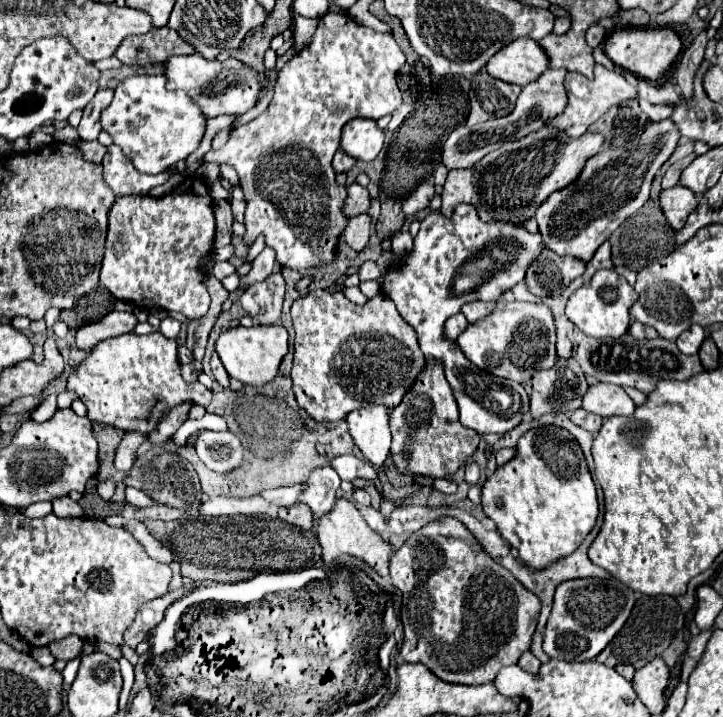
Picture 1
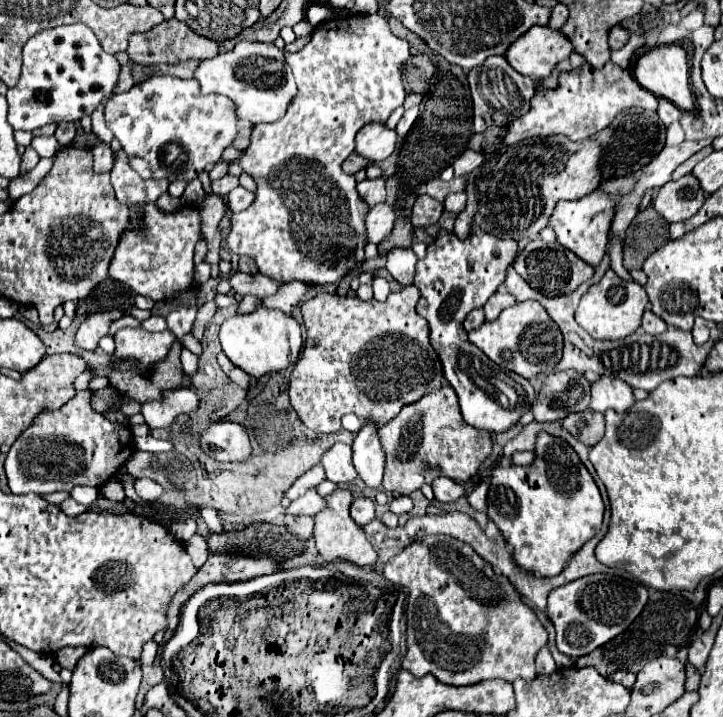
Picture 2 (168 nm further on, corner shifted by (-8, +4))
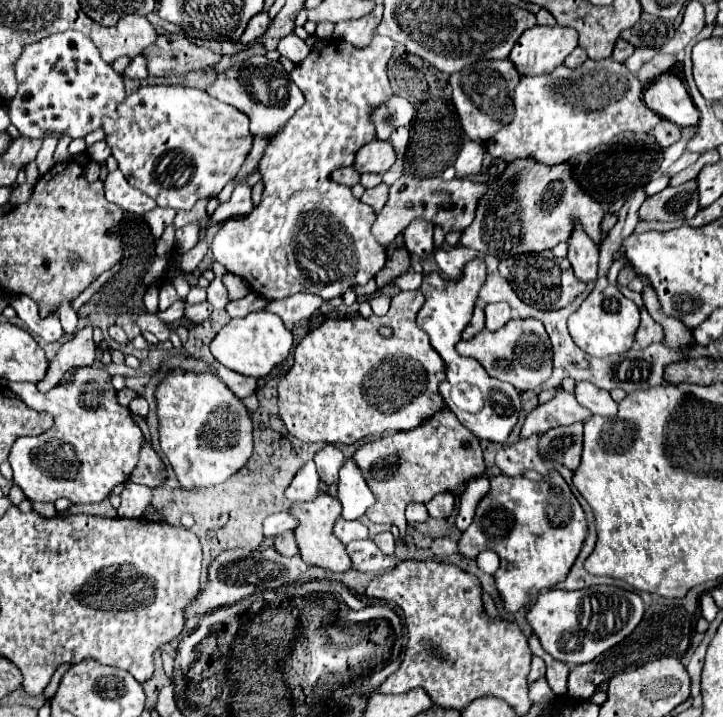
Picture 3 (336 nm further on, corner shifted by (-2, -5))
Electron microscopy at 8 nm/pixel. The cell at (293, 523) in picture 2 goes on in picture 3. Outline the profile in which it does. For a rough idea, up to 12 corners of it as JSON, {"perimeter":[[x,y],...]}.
{"perimeter":[[292,531],[272,541],[280,555],[296,555],[294,533]]}

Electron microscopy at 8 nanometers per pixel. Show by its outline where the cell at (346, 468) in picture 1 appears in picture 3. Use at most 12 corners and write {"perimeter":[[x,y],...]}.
{"perimeter":[[326,445],[314,455],[318,475],[326,485],[338,483],[344,455]]}

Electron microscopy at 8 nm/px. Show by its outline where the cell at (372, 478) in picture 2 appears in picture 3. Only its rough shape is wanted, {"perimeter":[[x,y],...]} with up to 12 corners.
{"perimeter":[[348,459],[340,469],[338,493],[348,521],[374,505],[358,465]]}

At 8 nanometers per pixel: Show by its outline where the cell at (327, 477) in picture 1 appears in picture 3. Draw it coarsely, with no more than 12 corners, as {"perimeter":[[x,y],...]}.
{"perimeter":[[288,511],[266,517],[264,539],[296,529],[298,521]]}

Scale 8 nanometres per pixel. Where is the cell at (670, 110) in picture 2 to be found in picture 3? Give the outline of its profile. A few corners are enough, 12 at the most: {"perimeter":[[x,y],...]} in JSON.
{"perimeter":[[664,119],[654,127],[656,143],[666,149],[682,139],[682,129]]}

